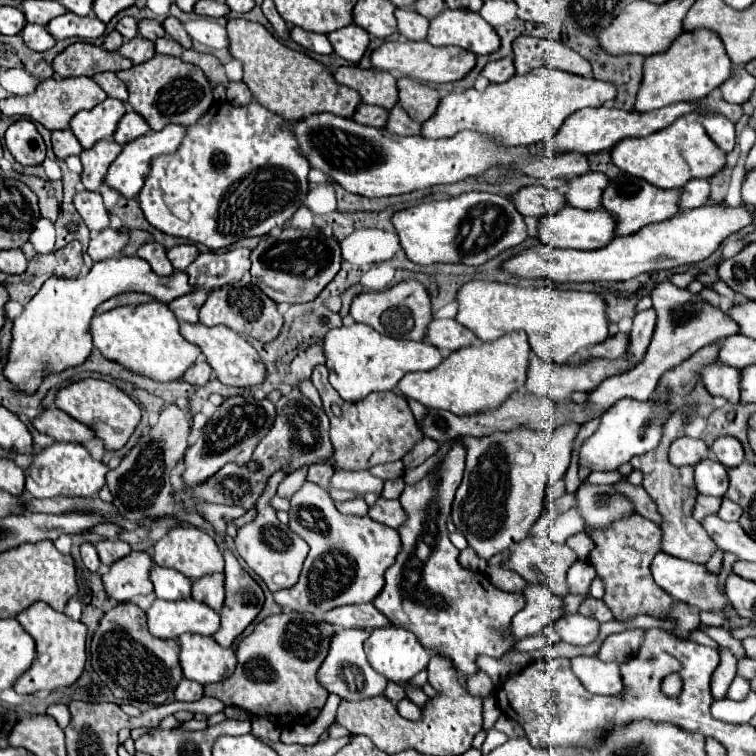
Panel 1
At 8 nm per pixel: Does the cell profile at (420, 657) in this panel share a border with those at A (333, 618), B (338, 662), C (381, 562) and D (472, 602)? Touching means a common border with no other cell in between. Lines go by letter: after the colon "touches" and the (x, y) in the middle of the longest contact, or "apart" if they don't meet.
A: touches (380, 627)
B: touches (369, 662)
C: apart
D: touches (415, 636)

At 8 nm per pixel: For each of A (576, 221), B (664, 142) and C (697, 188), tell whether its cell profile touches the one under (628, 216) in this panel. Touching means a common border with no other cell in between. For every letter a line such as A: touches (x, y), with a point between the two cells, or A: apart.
A: touches (613, 215)
B: touches (649, 182)
C: touches (680, 199)

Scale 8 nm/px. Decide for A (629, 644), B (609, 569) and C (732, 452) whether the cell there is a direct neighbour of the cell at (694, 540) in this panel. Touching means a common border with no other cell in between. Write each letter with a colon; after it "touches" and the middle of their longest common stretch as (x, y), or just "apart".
A: apart
B: touches (660, 537)
C: apart

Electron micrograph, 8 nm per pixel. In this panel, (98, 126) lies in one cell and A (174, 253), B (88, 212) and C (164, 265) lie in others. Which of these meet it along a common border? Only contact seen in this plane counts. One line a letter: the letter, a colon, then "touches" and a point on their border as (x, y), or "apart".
A: apart
B: apart
C: apart

